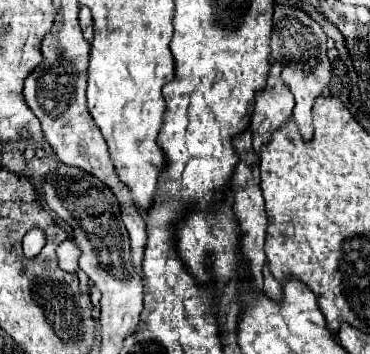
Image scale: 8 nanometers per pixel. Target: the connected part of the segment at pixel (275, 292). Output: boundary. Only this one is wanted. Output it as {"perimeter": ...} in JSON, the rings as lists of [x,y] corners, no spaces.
{"perimeter":[[[267,266],[263,268],[263,276],[265,276],[265,294],[269,294],[273,300],[281,300],[281,284],[273,278]]]}

